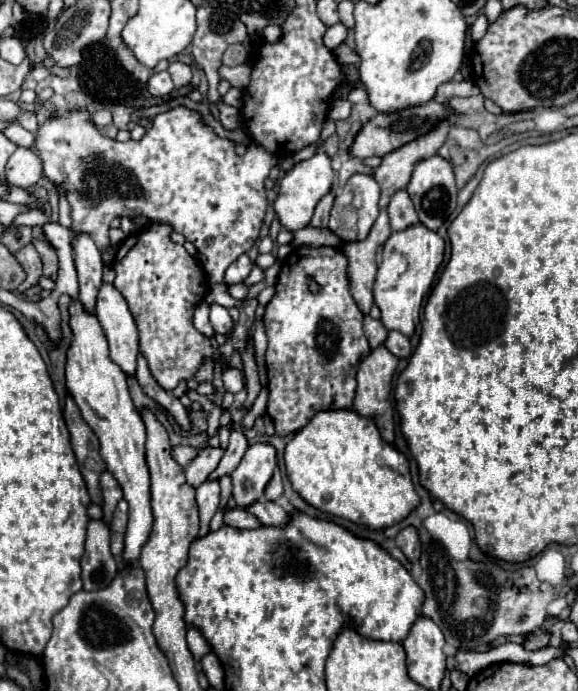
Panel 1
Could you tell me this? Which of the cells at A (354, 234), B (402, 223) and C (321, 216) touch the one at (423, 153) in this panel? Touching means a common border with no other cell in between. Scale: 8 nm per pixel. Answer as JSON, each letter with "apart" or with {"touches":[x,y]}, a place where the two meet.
{"A":{"touches":[379,190]},"B":{"touches":[393,195]},"C":"apart"}

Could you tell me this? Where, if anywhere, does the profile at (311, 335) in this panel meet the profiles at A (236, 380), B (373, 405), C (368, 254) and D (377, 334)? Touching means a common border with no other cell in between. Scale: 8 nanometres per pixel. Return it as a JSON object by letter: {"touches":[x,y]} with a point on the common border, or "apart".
{"A":"apart","B":{"touches":[356,378]},"C":{"touches":[348,282]},"D":{"touches":[364,333]}}

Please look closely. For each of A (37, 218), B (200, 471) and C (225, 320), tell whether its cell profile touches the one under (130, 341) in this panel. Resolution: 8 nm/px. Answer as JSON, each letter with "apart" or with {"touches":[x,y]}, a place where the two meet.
{"A":"apart","B":"apart","C":"apart"}

